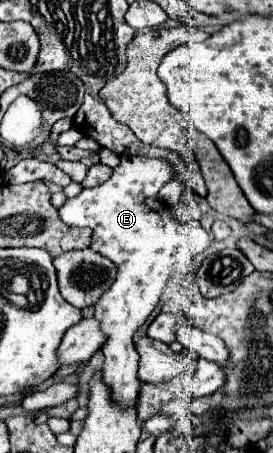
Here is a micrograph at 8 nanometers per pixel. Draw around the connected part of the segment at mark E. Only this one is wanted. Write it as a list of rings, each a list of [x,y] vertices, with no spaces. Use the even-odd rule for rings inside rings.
[[[122,156],[120,158],[120,166],[114,170],[112,178],[96,188],[84,188],[80,196],[70,198],[60,210],[60,218],[68,224],[68,226],[88,226],[92,228],[92,250],[110,258],[116,268],[116,282],[102,294],[102,298],[98,300],[98,304],[94,306],[94,318],[98,322],[102,322],[102,330],[106,332],[108,340],[102,346],[102,352],[106,356],[104,364],[102,364],[102,380],[110,392],[110,398],[122,408],[136,408],[138,404],[138,390],[140,390],[140,380],[136,376],[136,368],[138,368],[138,352],[134,348],[132,336],[134,332],[146,322],[146,318],[152,314],[152,310],[156,308],[164,288],[168,286],[170,278],[178,272],[178,276],[186,276],[190,274],[190,268],[194,264],[194,256],[202,254],[208,250],[210,246],[210,236],[204,232],[204,228],[196,222],[194,224],[186,224],[186,222],[178,222],[172,220],[168,214],[168,206],[162,204],[156,194],[158,190],[170,182],[174,176],[172,166],[164,160],[158,158],[136,158],[136,156]]]

